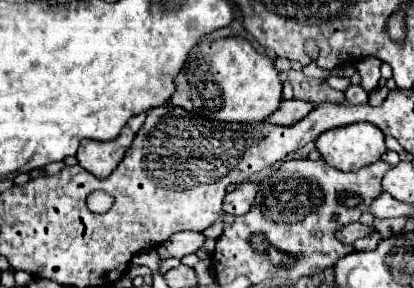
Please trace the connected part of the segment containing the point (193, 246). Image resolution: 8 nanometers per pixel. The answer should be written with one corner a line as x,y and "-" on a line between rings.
180,231
180,233
174,233
168,241
160,243
156,247
156,251
160,253
162,259
166,259
166,257
184,257
188,253
196,253
204,245
204,241
206,241
204,233

